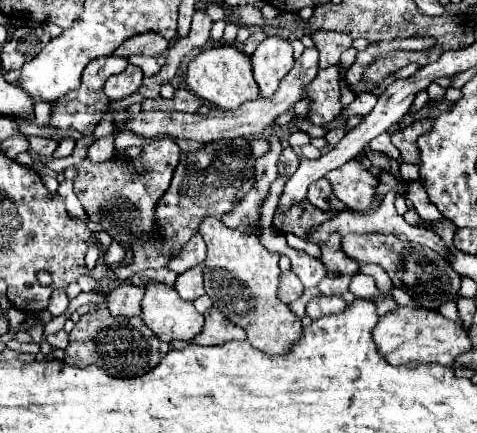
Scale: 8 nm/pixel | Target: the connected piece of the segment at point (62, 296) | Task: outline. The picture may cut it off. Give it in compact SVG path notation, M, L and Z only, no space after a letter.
M60 288L60 290L56 290L56 292L52 294L50 304L48 304L48 312L50 312L52 316L60 316L60 314L66 312L66 308L68 308L68 296L66 296L66 292Z

